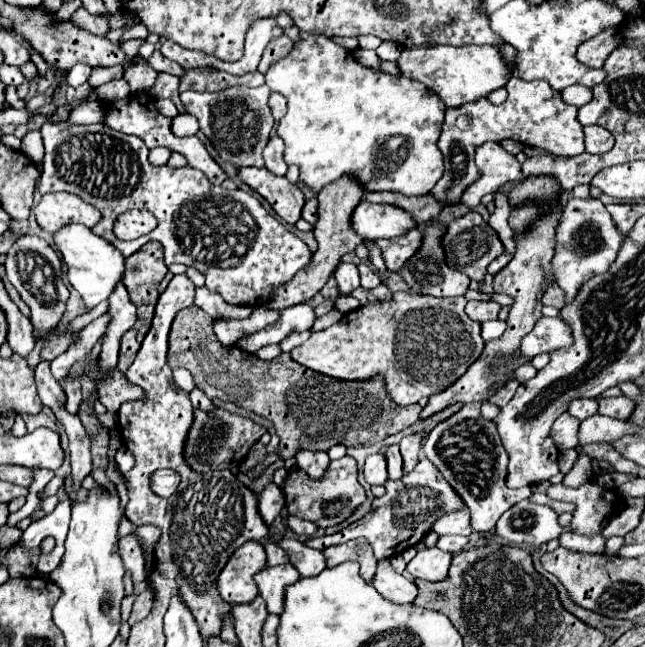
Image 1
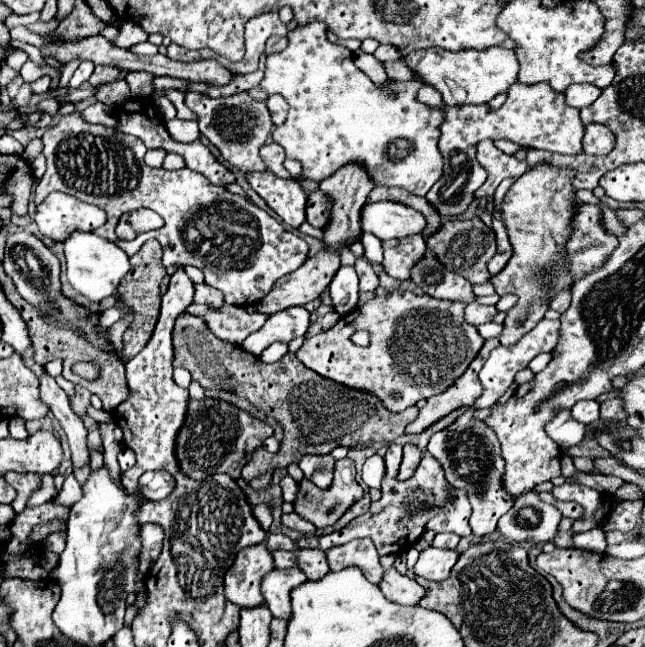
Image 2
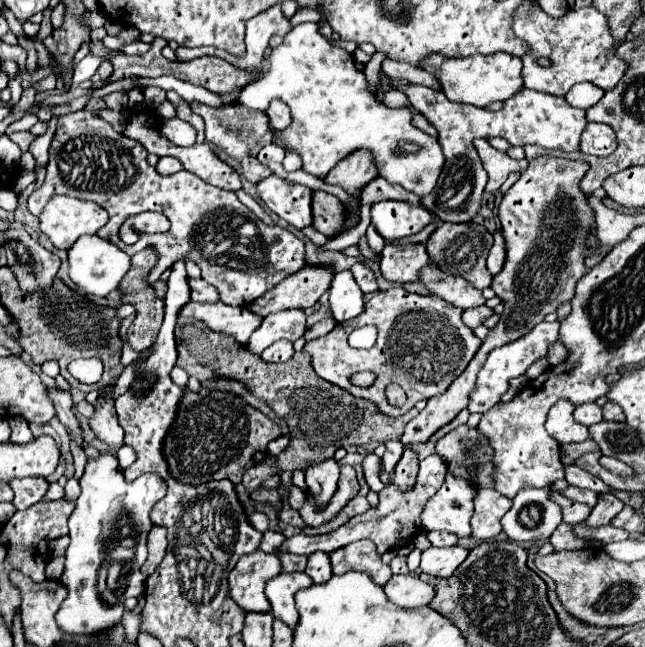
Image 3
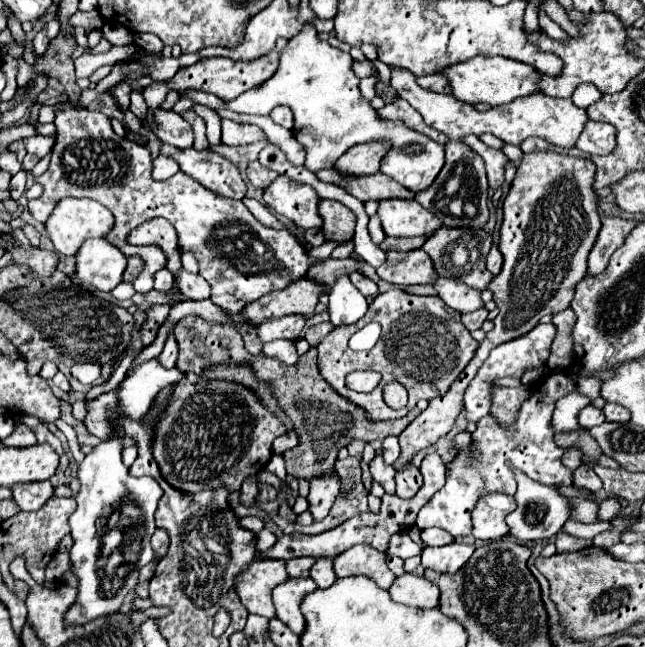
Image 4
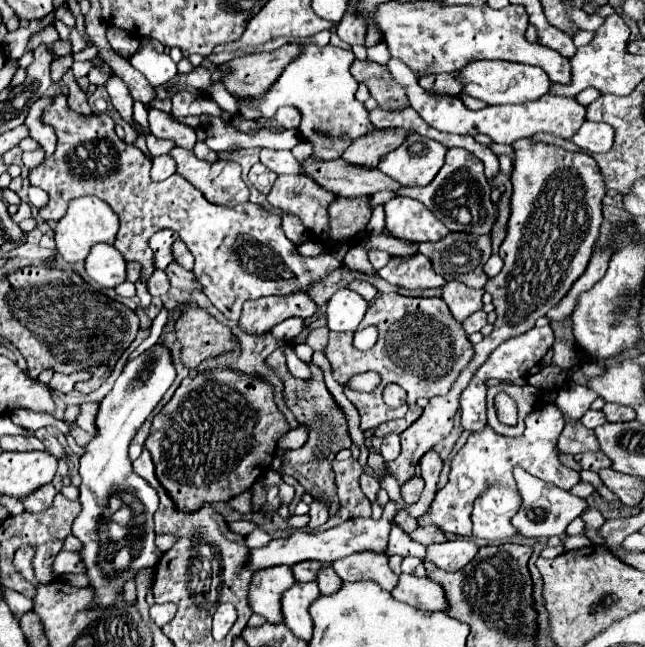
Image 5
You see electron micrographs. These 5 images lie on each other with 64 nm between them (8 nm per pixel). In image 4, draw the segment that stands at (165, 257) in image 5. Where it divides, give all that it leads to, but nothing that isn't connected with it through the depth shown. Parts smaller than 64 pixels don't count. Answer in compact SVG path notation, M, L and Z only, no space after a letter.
M150 218L142 224L138 224L128 234L130 244L160 244L164 252L168 252L168 264L166 268L176 276L182 270L180 254L176 252L176 230L166 218Z

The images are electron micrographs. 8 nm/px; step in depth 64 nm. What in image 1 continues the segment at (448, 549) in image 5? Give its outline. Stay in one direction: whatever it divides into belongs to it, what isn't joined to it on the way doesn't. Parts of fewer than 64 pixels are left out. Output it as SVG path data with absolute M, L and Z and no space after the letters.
M426 548L418 552L406 566L406 572L412 574L414 578L424 578L424 580L444 580L450 568L452 554L442 552L440 548Z

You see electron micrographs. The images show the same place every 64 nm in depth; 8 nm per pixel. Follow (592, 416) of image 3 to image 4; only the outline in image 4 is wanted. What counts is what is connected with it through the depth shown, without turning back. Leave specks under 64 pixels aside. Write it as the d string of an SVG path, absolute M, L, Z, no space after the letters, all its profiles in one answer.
M588 404L586 408L582 408L582 410L578 412L578 422L580 422L582 428L590 430L592 426L598 426L598 424L604 422L604 412L602 412L600 408Z

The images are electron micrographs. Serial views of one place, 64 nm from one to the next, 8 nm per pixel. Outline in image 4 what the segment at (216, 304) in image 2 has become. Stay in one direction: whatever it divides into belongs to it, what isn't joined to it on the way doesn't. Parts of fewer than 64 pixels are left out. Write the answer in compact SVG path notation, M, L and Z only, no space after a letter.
M186 270L180 272L180 276L176 276L176 284L180 284L180 292L186 294L186 298L190 300L206 300L210 298L210 284L198 276L198 274L190 274Z

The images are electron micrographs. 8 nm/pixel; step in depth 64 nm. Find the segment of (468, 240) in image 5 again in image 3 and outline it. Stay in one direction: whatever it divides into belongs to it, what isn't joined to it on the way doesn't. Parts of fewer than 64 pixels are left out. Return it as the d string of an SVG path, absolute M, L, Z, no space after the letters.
M444 222L428 238L426 252L430 254L434 264L444 268L444 272L464 276L474 288L482 290L482 288L490 286L490 282L492 282L492 274L486 268L486 258L488 258L488 252L492 248L492 244L494 244L494 238L482 224L476 224L476 222L468 222L468 224Z

